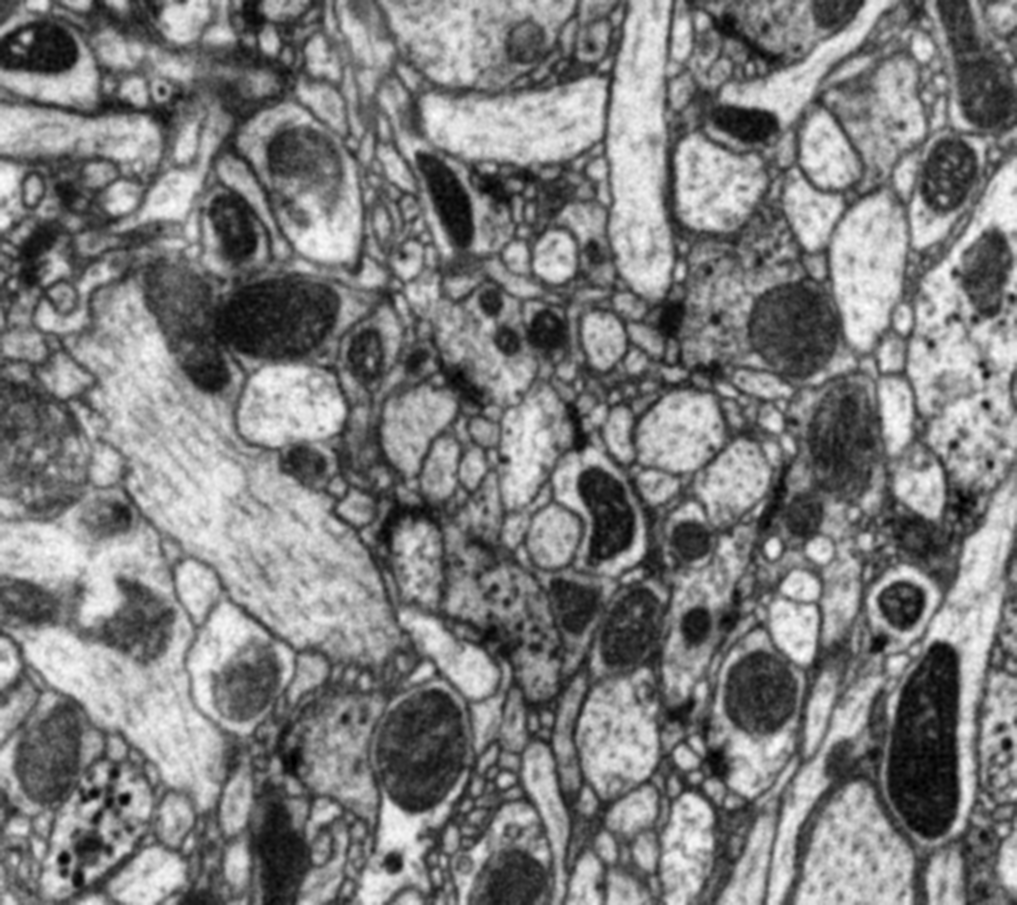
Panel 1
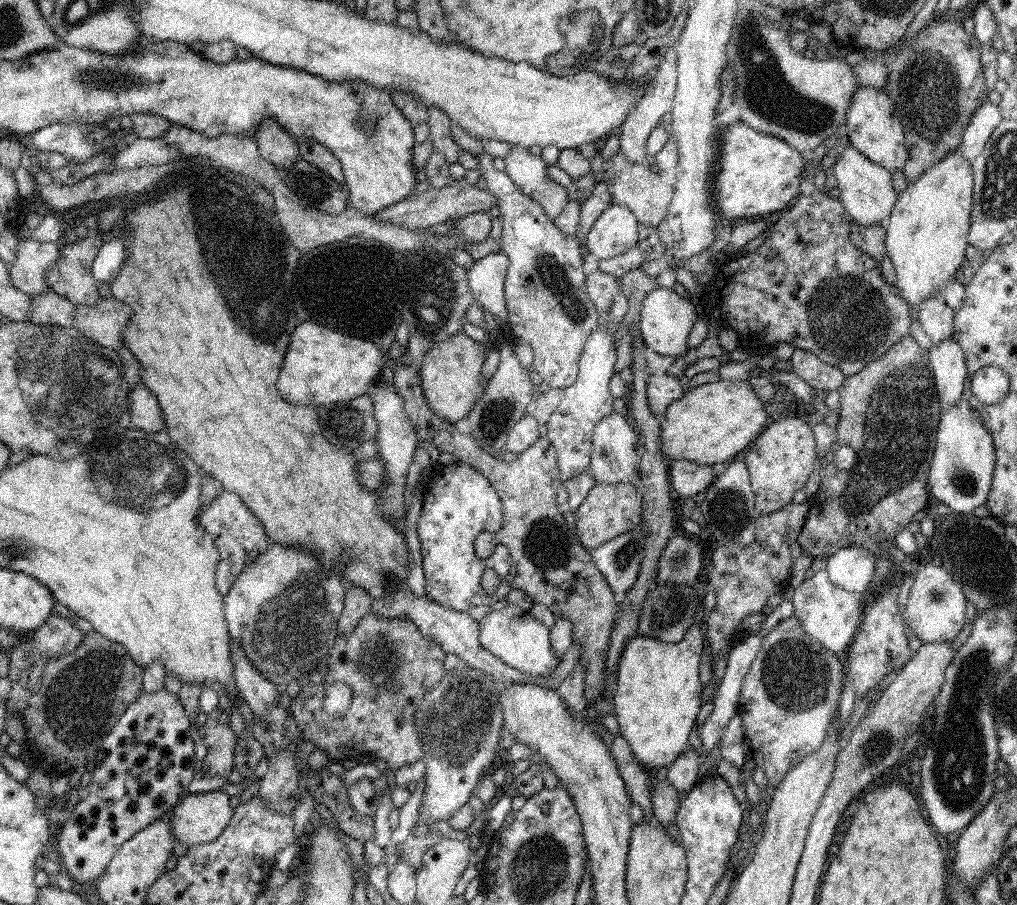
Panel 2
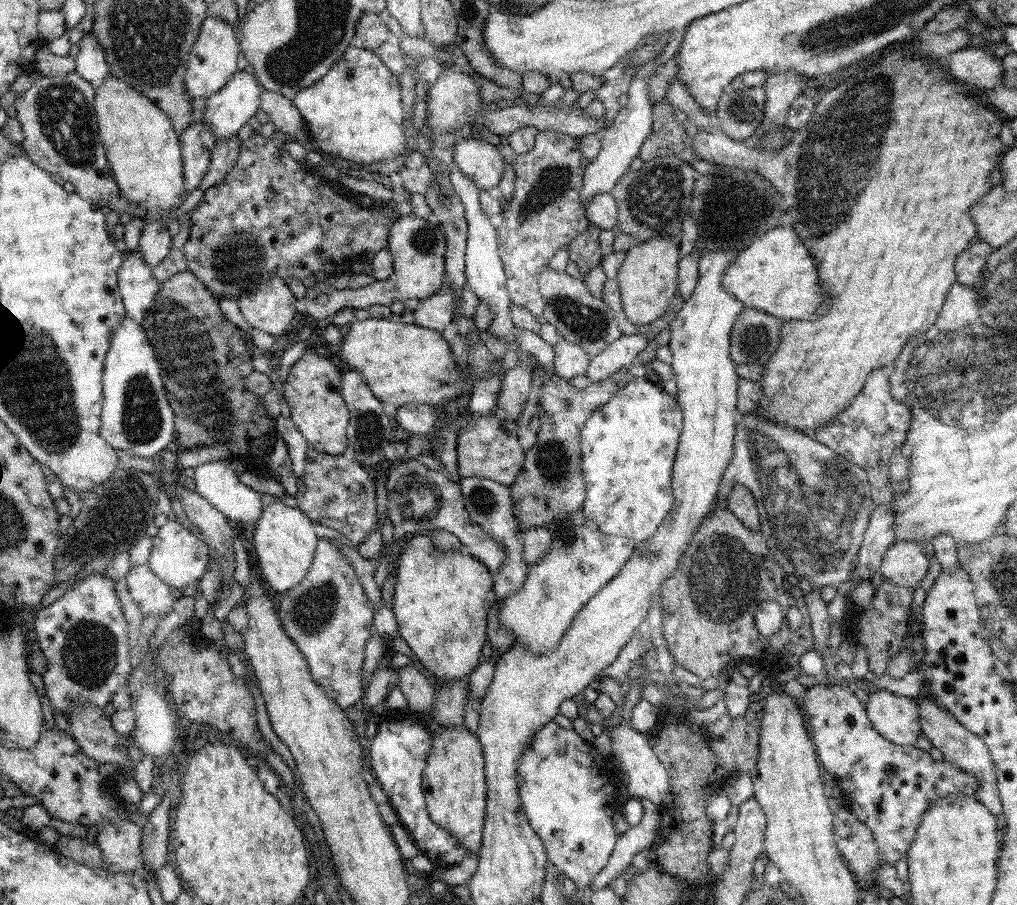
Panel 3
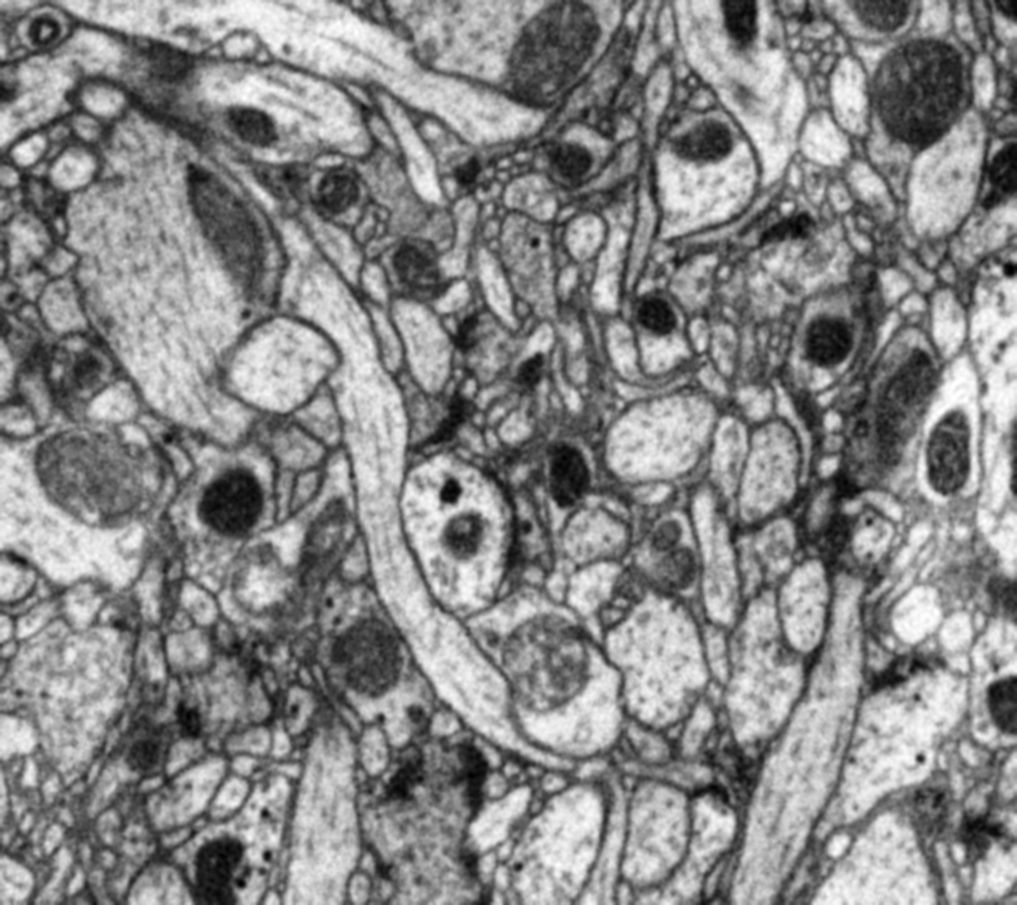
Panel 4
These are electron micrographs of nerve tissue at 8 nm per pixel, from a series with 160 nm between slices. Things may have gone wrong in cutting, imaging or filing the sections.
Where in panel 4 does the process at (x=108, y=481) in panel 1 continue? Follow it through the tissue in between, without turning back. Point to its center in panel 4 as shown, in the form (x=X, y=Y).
(x=119, y=402)

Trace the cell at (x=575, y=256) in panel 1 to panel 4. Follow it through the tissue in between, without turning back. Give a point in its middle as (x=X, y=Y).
(x=584, y=234)

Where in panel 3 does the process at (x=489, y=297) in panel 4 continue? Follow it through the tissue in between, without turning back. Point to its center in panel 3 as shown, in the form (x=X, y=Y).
(x=621, y=142)

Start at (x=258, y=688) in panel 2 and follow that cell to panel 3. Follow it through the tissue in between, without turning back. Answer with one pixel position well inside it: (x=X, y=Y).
(x=879, y=537)

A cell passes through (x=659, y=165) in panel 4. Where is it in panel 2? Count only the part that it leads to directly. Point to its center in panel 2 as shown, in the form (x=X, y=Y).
(x=760, y=175)

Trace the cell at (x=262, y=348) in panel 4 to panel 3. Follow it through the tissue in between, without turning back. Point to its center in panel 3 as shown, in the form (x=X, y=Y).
(x=773, y=276)

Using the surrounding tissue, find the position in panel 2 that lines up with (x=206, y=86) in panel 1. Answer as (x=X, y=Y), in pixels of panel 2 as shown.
(x=276, y=46)

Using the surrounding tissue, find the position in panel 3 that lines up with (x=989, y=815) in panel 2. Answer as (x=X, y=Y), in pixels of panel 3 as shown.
(x=119, y=763)

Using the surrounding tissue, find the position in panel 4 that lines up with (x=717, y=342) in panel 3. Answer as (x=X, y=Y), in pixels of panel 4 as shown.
(x=371, y=425)

